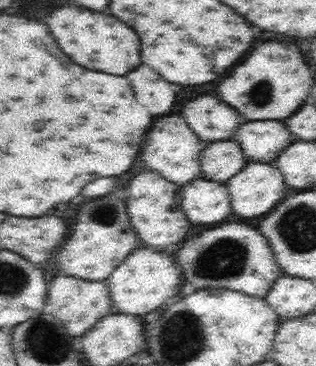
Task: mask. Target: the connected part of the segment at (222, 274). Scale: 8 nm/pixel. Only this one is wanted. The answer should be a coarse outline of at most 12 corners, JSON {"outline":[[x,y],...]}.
{"outline":[[219,223],[187,239],[197,288],[266,297],[283,272],[258,227]]}

